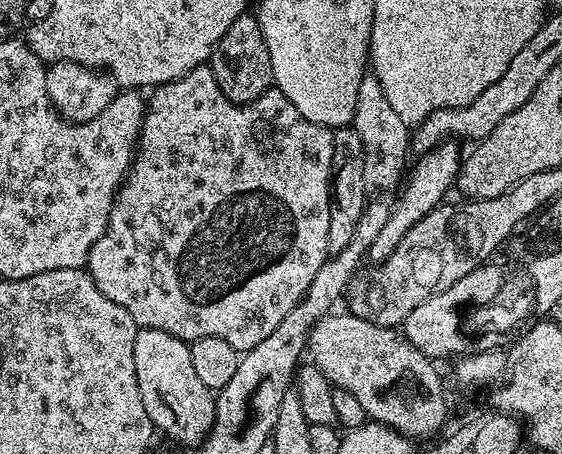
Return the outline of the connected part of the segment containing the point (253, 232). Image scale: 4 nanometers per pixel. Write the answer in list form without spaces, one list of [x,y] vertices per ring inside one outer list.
[[[201,66],[190,70],[190,74],[178,78],[174,82],[166,82],[158,88],[151,89],[150,95],[146,100],[144,121],[140,127],[138,155],[134,160],[135,167],[130,172],[130,184],[132,180],[133,188],[132,220],[113,218],[108,221],[108,228],[105,230],[104,236],[98,238],[98,242],[94,242],[94,246],[88,255],[86,265],[88,275],[92,277],[92,281],[96,283],[98,290],[102,290],[102,294],[106,294],[106,298],[110,298],[110,302],[118,302],[118,306],[122,306],[122,310],[126,310],[126,314],[130,314],[130,318],[134,318],[134,322],[140,328],[162,330],[166,334],[174,334],[185,342],[191,342],[198,338],[222,338],[225,342],[230,342],[230,346],[234,346],[234,350],[238,350],[242,354],[249,352],[254,346],[258,346],[258,342],[262,342],[262,338],[266,338],[277,328],[278,322],[282,322],[282,318],[286,318],[286,314],[290,314],[290,310],[294,310],[297,302],[304,298],[310,282],[314,282],[314,274],[318,274],[318,270],[329,257],[328,247],[326,246],[326,234],[330,227],[330,202],[332,201],[330,195],[330,181],[332,179],[331,149],[332,132],[322,124],[315,124],[306,118],[302,118],[302,114],[298,114],[298,110],[294,110],[294,102],[290,102],[290,98],[286,98],[286,94],[282,94],[280,89],[275,86],[269,88],[267,92],[263,92],[252,104],[235,104],[230,102],[230,98],[226,98],[226,94],[222,94],[222,90],[218,90],[218,82],[214,78],[211,67]]]

